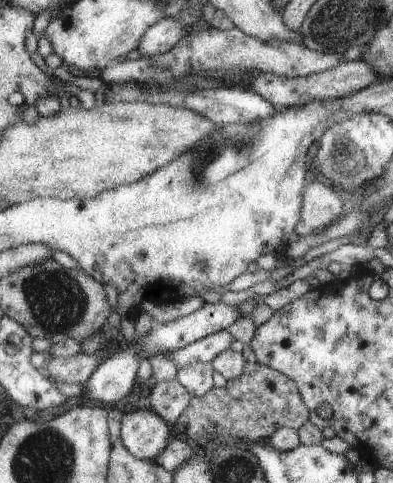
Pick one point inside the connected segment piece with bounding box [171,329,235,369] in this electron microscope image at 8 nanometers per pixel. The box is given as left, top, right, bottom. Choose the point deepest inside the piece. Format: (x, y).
(205, 349)

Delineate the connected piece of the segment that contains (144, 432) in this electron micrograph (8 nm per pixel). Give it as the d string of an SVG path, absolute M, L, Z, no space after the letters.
M137 409L125 414L122 436L134 456L152 459L166 448L168 424L154 411Z

